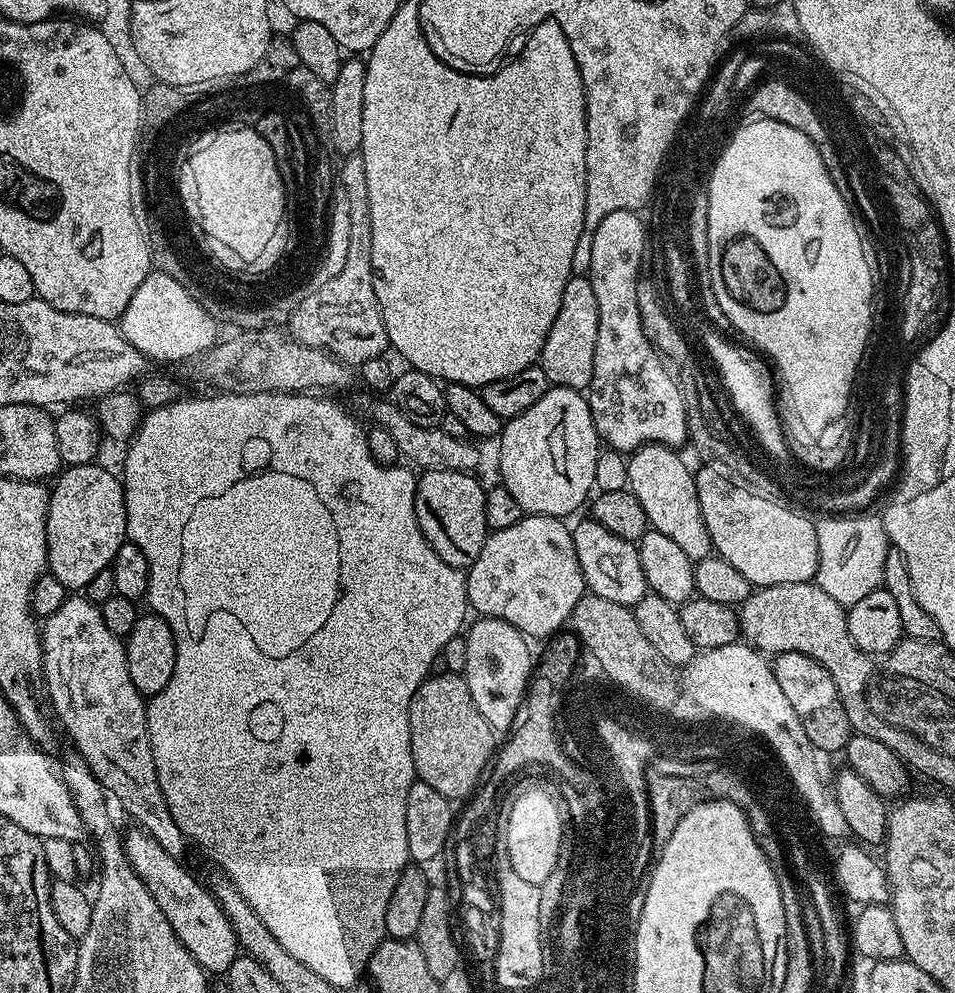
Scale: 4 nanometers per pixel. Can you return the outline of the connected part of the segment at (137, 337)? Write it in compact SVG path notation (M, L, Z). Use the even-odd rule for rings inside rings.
M157 271L134 290L134 298L130 298L130 306L126 306L118 327L126 340L134 346L139 343L152 356L185 355L189 350L204 348L204 343L211 339L206 317L190 306L189 296L180 292L177 284L165 282L164 275Z

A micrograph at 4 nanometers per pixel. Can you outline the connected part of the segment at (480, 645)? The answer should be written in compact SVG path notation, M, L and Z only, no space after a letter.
M480 616L467 629L466 670L462 674L464 681L470 686L470 698L474 698L474 706L482 713L482 718L490 722L497 734L504 734L516 723L516 715L524 694L528 691L529 681L534 675L534 654L528 649L529 637L519 632L510 622L502 622L498 618Z

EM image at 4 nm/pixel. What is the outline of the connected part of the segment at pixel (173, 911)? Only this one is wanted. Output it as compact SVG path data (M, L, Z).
M132 826L129 832L123 833L123 837L124 853L130 862L130 866L136 871L138 878L142 878L142 882L146 886L146 890L150 890L154 902L158 902L158 910L162 910L162 914L166 914L166 922L170 922L174 934L180 939L180 945L196 959L205 973L227 973L228 967L236 961L237 956L241 955L242 949L238 938L235 936L234 926L231 925L230 918L223 913L222 906L211 891L203 883L200 885L183 868L185 865L181 861L170 858L170 854L166 854L166 850L162 850L162 846L158 846L156 839L143 828Z

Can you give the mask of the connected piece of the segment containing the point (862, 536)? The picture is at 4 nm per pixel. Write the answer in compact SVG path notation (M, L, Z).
M828 514L823 518L825 520L817 519L815 521L816 525L816 537L818 538L818 570L814 577L814 583L821 588L826 590L826 594L830 594L830 598L834 598L834 602L839 604L849 606L856 602L861 601L862 598L866 597L866 594L871 594L874 591L878 590L884 583L884 567L886 566L886 554L889 550L888 535L884 529L883 519L879 515L876 516L862 516L866 514Z

